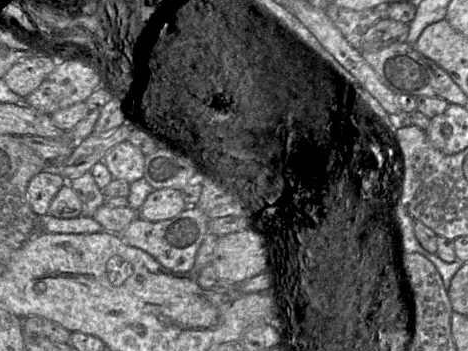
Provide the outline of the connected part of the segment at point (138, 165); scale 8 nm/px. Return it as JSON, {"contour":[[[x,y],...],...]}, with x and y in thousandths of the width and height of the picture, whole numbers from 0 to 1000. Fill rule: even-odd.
{"contour":[[[263,402],[235,422],[218,462],[244,510],[284,521],[308,504],[310,442],[276,402]]]}

